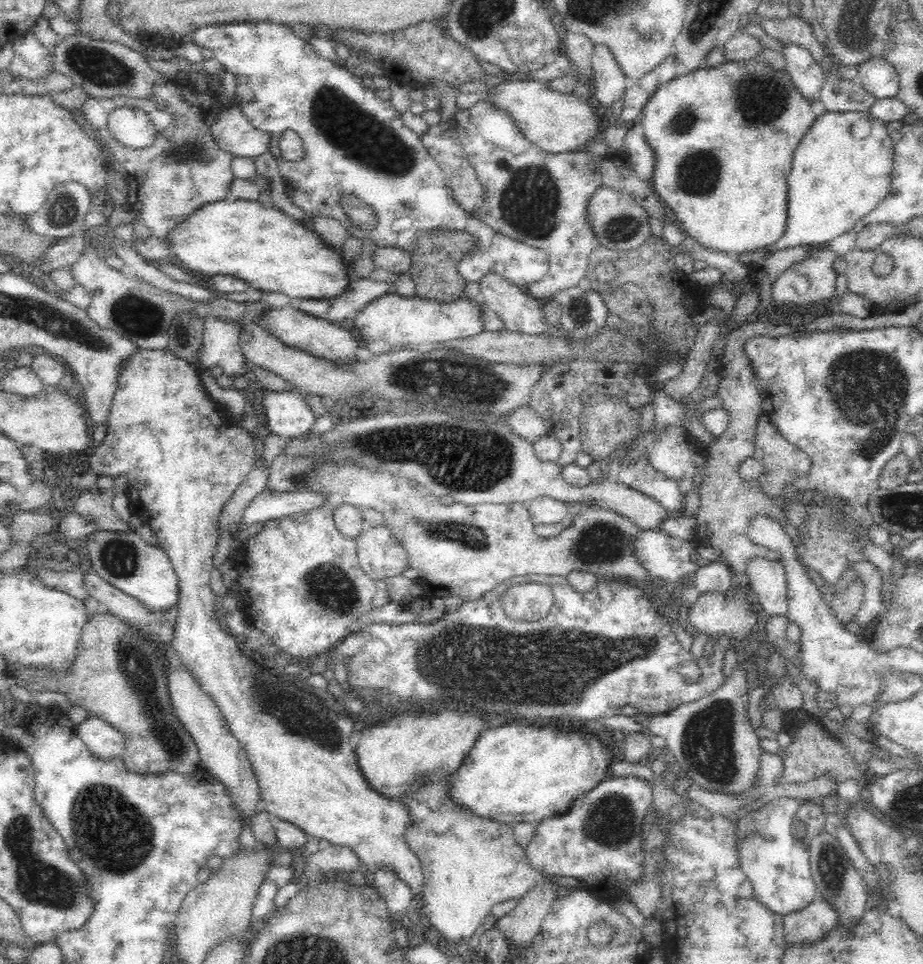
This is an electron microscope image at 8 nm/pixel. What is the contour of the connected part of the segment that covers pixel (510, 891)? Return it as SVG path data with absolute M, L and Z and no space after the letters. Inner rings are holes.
M420 772L414 776L408 790L402 794L401 802L409 813L409 822L404 830L403 838L409 849L420 859L423 871L423 886L420 890L422 912L426 914L428 922L443 935L443 939L456 944L467 943L475 935L476 929L483 924L485 917L492 914L492 906L510 898L519 899L536 884L552 880L554 884L563 887L581 888L586 885L577 879L557 875L544 875L530 867L526 859L525 848L520 846L512 824L500 822L496 819L478 817L474 811L464 807L464 804L454 803L449 796L449 778L454 772L435 778L433 774Z

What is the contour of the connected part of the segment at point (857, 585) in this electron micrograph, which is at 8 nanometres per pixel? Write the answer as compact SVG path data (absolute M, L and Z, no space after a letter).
M856 576L856 580L846 588L838 589L836 597L828 600L830 613L842 626L852 622L853 616L861 608L864 594L864 583Z

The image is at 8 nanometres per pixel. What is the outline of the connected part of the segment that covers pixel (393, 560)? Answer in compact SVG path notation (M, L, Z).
M385 524L364 527L355 539L357 540L357 556L359 556L360 566L370 578L384 580L405 574L404 571L411 569L407 550L399 540L393 537L391 530Z

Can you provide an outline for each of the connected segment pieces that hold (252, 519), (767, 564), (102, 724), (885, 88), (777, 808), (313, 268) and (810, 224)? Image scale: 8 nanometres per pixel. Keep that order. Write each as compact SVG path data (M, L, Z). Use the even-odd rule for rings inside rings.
M266 489L248 502L242 514L242 523L248 529L252 524L268 522L268 520L282 518L296 512L306 512L327 499L330 501L332 498L322 493L278 492Z
M752 556L744 572L748 579L761 611L770 616L787 617L788 593L786 593L786 573L778 560L770 560L763 556Z
M86 710L87 718L76 725L76 732L84 744L102 758L123 758L124 737L107 720L100 718L93 710Z
M874 57L857 66L858 79L866 92L877 99L894 98L900 86L900 77L896 69L883 57Z
M776 798L737 822L740 865L752 884L757 898L778 914L787 915L808 906L819 896L811 874L808 846L791 834L801 802L794 798ZM748 833L748 838L745 836Z
M222 199L200 207L171 232L171 244L177 258L189 270L201 271L204 275L231 274L245 280L250 288L283 293L291 299L332 300L346 292L350 283L356 280L348 278L348 262L342 260L341 248L330 246L315 230L306 228L304 223L284 211L275 206L264 207L255 200Z
M828 112L812 122L812 127L804 134L794 150L793 163L788 185L788 218L784 234L766 249L782 250L792 246L829 246L836 236L850 230L862 216L872 212L889 194L893 174L895 141L888 136L886 122L878 120L868 112ZM867 117L871 132L867 138L855 138L851 127L858 119Z

